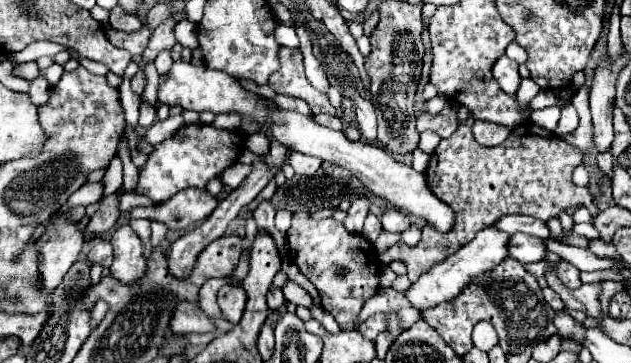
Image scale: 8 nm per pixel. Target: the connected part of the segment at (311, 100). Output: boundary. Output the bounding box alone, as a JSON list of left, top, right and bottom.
[269,46,343,116]

